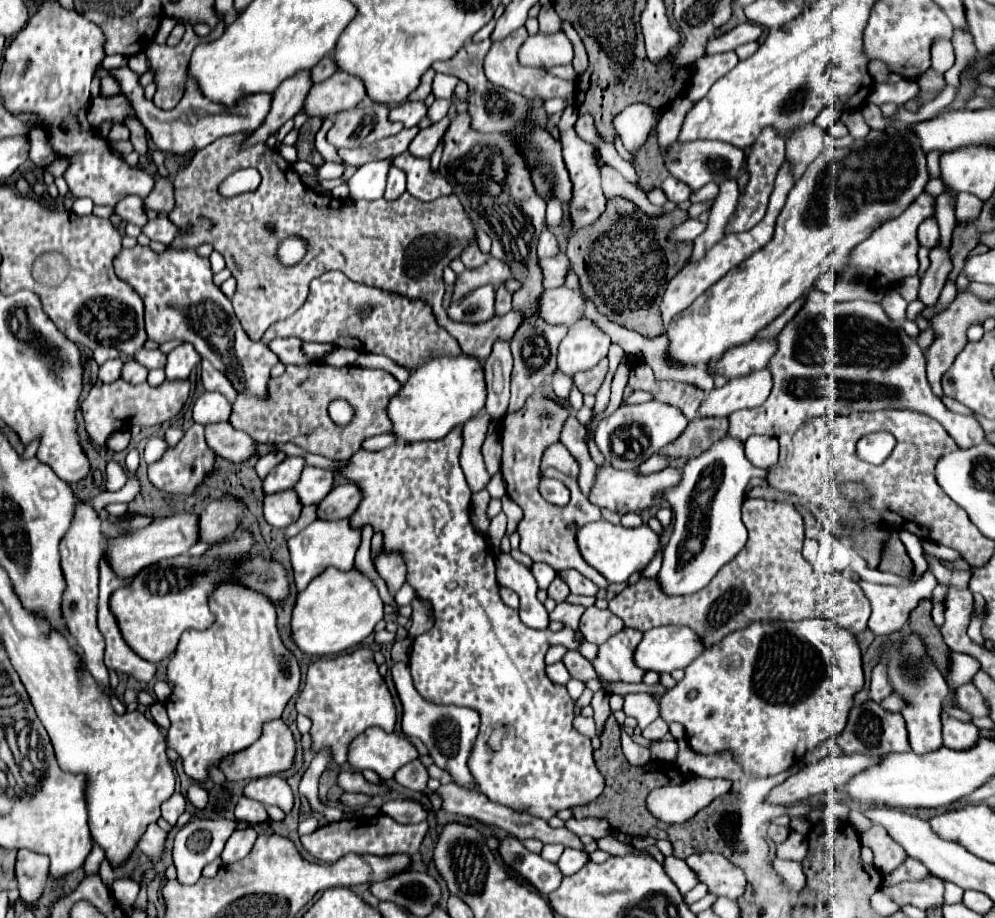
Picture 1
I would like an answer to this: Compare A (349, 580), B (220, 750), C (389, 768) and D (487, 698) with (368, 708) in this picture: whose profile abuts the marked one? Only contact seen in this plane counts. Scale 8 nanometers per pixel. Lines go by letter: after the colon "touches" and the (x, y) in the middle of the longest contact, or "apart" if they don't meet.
A: touches (339, 653)
B: touches (297, 691)
C: touches (361, 733)
D: apart

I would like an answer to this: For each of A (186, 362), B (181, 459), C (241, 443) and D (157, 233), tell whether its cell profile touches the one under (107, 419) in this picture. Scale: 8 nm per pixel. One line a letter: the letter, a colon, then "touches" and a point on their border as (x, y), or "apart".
A: touches (176, 380)
B: apart
C: apart
D: apart

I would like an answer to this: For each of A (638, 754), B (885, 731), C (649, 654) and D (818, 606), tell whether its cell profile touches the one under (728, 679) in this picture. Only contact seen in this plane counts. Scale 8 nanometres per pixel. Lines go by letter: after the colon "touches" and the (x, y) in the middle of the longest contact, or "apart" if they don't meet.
A: apart
B: touches (846, 720)
C: touches (694, 659)
D: touches (784, 620)

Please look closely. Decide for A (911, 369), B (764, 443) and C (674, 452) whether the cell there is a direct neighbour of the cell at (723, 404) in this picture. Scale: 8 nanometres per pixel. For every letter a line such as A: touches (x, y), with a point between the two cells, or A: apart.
A: touches (764, 400)
B: apart
C: touches (711, 416)

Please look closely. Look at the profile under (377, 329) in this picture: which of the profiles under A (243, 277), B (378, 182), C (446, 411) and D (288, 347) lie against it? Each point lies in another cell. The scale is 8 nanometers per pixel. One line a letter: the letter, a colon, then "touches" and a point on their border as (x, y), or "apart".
A: touches (374, 287)
B: apart
C: touches (436, 357)
D: touches (287, 337)

